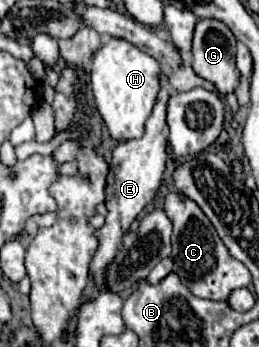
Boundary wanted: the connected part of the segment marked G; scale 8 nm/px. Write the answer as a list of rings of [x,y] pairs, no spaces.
[[[199,19],[197,29],[195,29],[195,37],[193,37],[193,71],[201,79],[213,83],[215,91],[221,97],[233,93],[239,85],[239,71],[235,67],[235,53],[237,53],[235,43],[237,41],[235,41],[231,29],[227,25],[221,25],[221,21]]]

